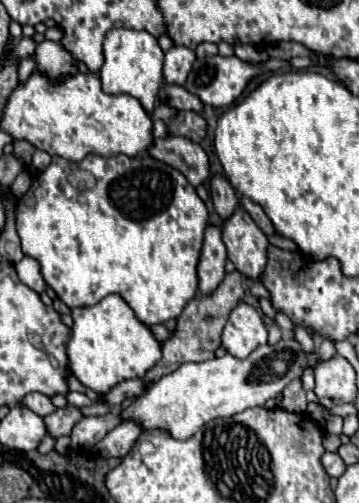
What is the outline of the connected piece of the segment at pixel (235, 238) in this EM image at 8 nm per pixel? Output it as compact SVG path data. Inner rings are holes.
M238 208L234 216L224 222L222 230L228 258L234 262L236 270L256 282L262 280L270 246L266 234L242 208Z

